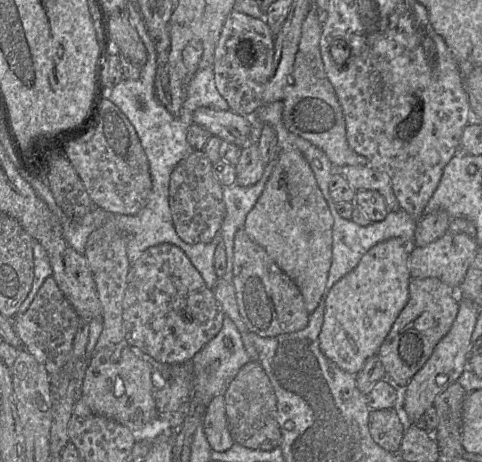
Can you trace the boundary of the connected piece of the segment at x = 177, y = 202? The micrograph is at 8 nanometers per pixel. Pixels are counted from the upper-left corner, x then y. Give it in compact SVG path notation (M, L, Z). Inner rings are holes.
M194 149L173 169L169 205L178 236L188 244L209 243L221 229L225 216L223 186L213 172L213 163L203 150Z

